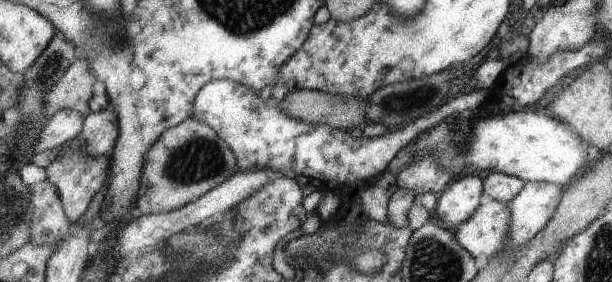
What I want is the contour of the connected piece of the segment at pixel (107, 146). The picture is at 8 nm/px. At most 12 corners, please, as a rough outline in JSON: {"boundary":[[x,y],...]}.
{"boundary":[[118,113],[86,116],[82,148],[112,159],[119,134]]}

